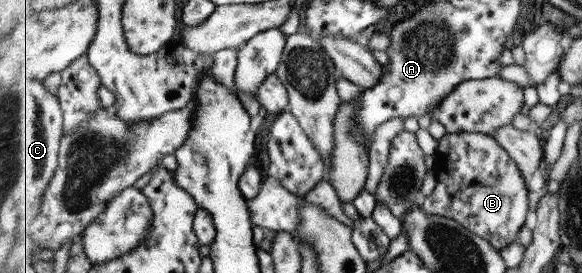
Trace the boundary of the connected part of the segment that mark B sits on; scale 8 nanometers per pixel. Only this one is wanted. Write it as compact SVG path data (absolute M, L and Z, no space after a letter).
M482 132L446 133L438 144L436 161L439 163L439 173L436 178L439 184L427 196L423 208L430 215L456 220L471 232L488 240L499 252L507 245L518 242L519 233L529 214L529 190L516 160L493 135Z

